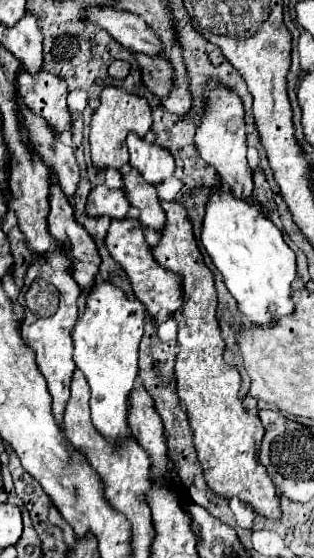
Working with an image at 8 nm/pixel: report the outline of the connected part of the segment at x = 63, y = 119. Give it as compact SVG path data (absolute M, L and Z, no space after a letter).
M20 71L18 91L30 111L46 119L46 123L56 135L62 135L72 129L72 117L66 107L68 89L60 77L44 71L40 71L38 77L30 77L28 73Z

